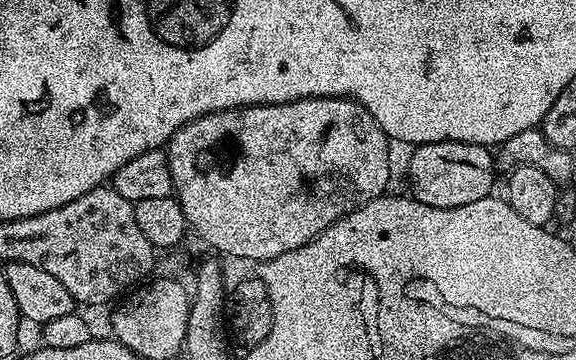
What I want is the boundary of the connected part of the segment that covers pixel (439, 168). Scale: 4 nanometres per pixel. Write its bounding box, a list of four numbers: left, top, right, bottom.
[406,141,496,209]

